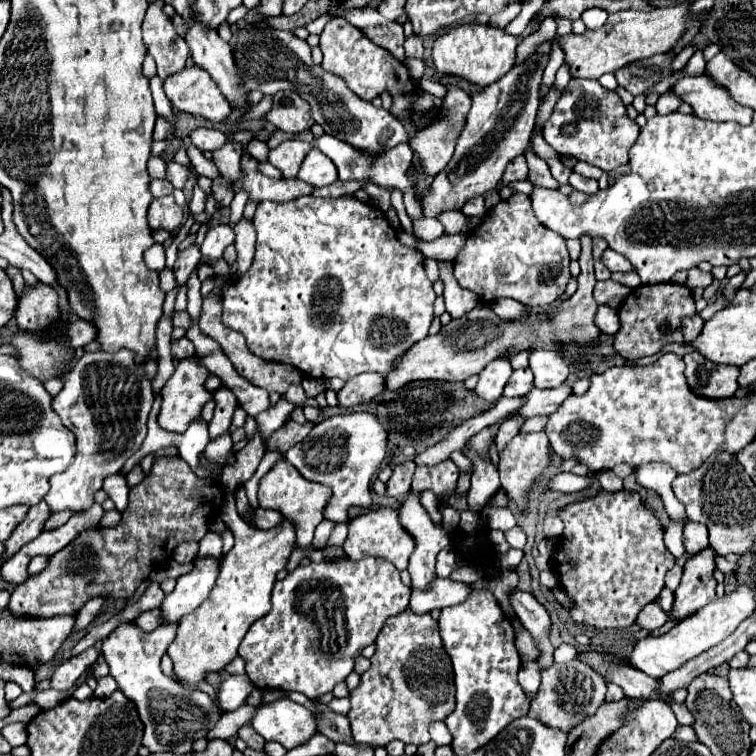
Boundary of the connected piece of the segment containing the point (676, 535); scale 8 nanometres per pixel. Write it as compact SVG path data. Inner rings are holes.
M671 520L665 526L665 546L675 558L685 554L685 548L683 548L683 542L681 542L681 532L683 532L683 524L679 524L675 520Z

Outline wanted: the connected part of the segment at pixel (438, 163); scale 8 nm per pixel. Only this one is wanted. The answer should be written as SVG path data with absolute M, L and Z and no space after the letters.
M449 88L445 100L443 100L443 106L437 114L437 120L429 126L425 126L411 142L411 150L419 156L421 160L421 166L425 168L427 174L435 176L439 170L443 170L443 166L447 166L447 162L451 160L451 154L453 154L453 148L455 148L455 142L463 130L463 124L465 124L465 118L467 118L467 110L471 108L471 98L469 94L465 94L463 90L459 88Z

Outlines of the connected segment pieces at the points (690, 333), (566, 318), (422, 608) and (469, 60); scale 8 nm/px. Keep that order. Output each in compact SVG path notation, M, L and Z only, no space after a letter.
M699 312L693 314L693 316L683 318L683 322L681 322L681 332L683 332L683 336L685 336L685 342L695 340L695 336L699 336L701 328L703 328L703 318L699 316Z
M581 238L581 274L577 276L579 288L577 292L559 304L559 308L553 312L553 316L533 314L527 320L501 320L489 304L477 304L471 312L467 312L463 318L453 318L449 324L441 328L439 334L427 336L413 344L399 362L395 362L393 370L385 376L385 390L397 390L409 382L415 380L455 380L463 382L473 374L479 374L487 362L491 362L497 356L503 354L517 354L525 348L545 348L545 350L561 350L567 342L577 342L581 348L593 346L599 336L599 328L595 326L593 318L597 312L597 302L593 300L593 286L595 286L595 274L593 274L593 254L591 254L591 238Z
M437 578L431 582L431 586L423 590L413 590L409 608L417 614L431 612L433 608L447 608L447 606L457 606L459 602L465 602L469 598L473 588L465 582L455 582L451 578Z
M475 22L463 24L435 40L435 44L433 44L435 70L439 74L457 76L457 78L467 80L469 84L485 88L485 86L497 82L503 74L507 74L513 68L517 44L519 44L519 40L515 36L505 34L503 30L479 26Z

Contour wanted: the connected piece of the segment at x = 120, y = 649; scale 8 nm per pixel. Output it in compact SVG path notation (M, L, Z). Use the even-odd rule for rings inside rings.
M121 622L107 638L103 638L103 656L109 664L111 676L117 680L119 688L127 694L137 704L139 716L145 724L145 734L143 734L143 746L149 748L149 752L175 752L175 754L185 754L191 752L191 742L197 738L203 738L203 704L215 704L205 692L185 692L175 680L167 678L161 672L161 658L175 638L175 628L177 624L157 628L153 632L143 632L139 626L133 622Z

